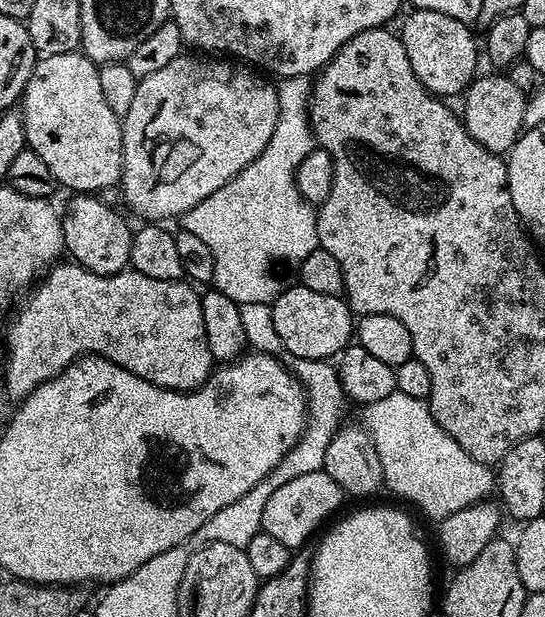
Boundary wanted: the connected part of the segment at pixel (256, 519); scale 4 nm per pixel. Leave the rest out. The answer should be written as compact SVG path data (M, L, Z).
M290 357L288 368L293 373L296 380L301 385L305 394L306 418L302 433L298 441L282 456L280 463L271 473L266 476L248 495L236 499L236 503L228 503L200 531L196 531L189 539L189 544L194 547L210 545L213 541L223 541L237 549L245 549L248 543L252 543L252 535L262 532L262 520L264 519L264 507L271 497L272 491L284 487L288 479L296 479L296 475L308 475L312 471L322 469L324 455L328 451L328 443L334 438L340 426L343 424L342 401L344 394L342 384L338 381L337 368L329 360L313 361L312 359L300 359L299 357Z

